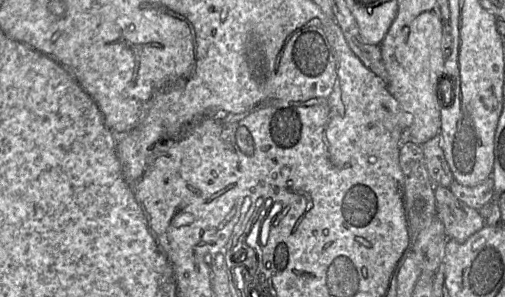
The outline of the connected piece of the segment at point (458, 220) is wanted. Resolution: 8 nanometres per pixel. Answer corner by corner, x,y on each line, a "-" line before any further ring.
435,185
436,216
442,221
449,239
465,242
486,225
479,211
460,201
448,187

